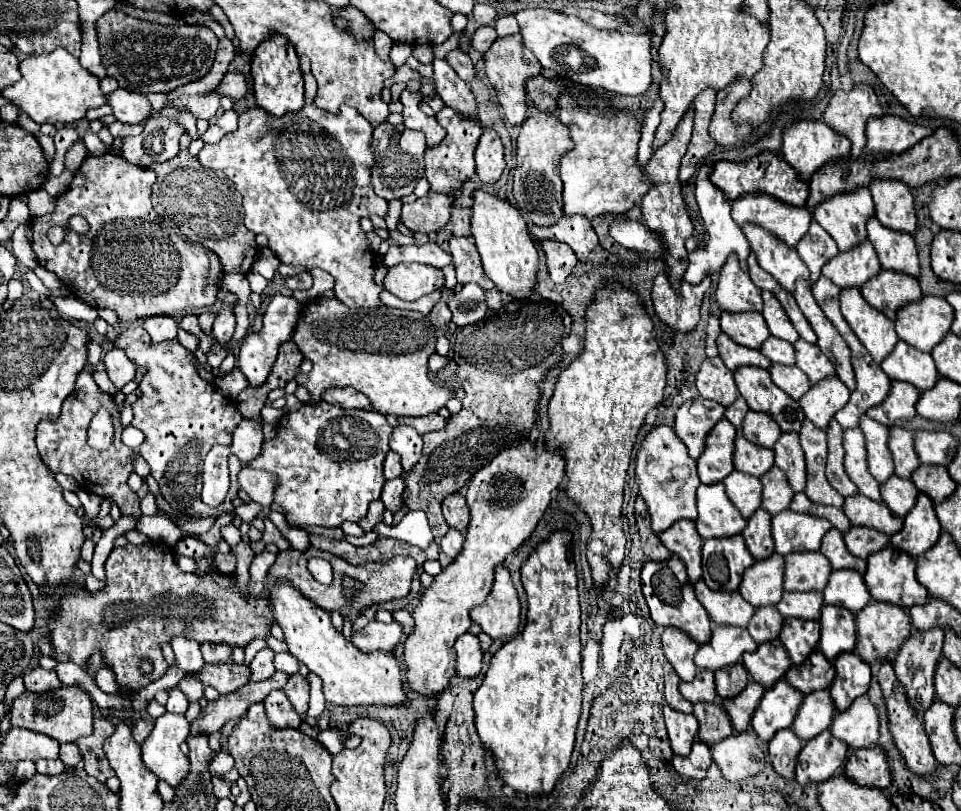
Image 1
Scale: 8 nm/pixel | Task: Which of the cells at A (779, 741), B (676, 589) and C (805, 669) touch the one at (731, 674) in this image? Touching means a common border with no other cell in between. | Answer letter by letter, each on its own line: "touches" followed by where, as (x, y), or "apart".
A: apart
B: apart
C: apart

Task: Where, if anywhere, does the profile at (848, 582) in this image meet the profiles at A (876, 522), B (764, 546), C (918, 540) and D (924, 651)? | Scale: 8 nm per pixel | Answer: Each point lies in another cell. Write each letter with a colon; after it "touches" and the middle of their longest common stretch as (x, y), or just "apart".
A: apart
B: apart
C: apart
D: apart

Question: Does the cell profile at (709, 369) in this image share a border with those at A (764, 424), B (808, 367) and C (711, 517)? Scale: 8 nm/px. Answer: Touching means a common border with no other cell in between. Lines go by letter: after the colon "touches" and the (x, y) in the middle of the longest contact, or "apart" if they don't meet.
A: apart
B: apart
C: apart

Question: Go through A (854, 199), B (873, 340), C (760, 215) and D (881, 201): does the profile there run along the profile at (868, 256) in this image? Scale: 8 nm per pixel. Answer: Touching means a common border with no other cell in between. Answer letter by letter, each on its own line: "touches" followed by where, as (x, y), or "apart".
A: touches (854, 246)
B: touches (850, 286)
C: apart
D: apart

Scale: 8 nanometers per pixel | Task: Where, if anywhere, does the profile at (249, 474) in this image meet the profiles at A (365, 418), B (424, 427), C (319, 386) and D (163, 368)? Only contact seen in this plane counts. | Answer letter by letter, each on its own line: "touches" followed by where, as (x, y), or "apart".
A: touches (270, 472)
B: apart
C: apart
D: touches (237, 478)

